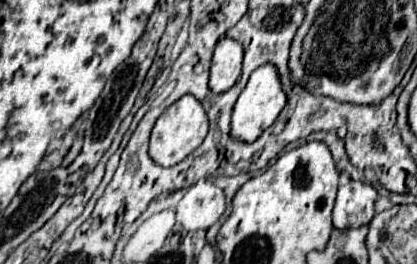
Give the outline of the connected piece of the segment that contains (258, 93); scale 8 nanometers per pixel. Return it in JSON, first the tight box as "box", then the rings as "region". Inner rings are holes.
{"box":[231,64,287,142],"region":[[[273,64],[259,66],[251,74],[247,86],[243,88],[243,92],[237,98],[233,118],[231,118],[231,136],[239,138],[243,142],[253,142],[255,138],[259,138],[259,134],[263,130],[267,130],[277,120],[277,116],[285,108],[285,104],[287,104],[287,94],[283,92],[277,68]]]}

